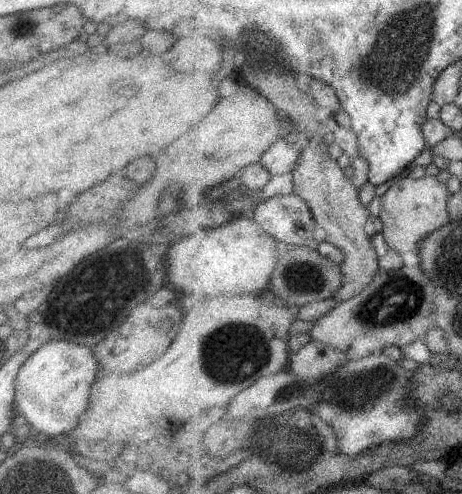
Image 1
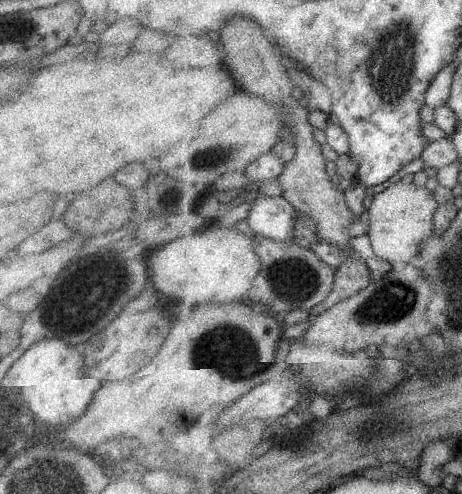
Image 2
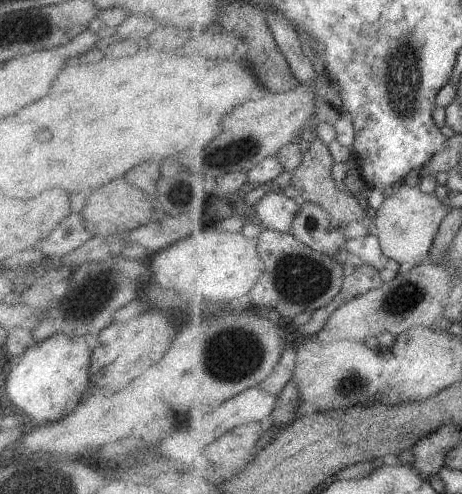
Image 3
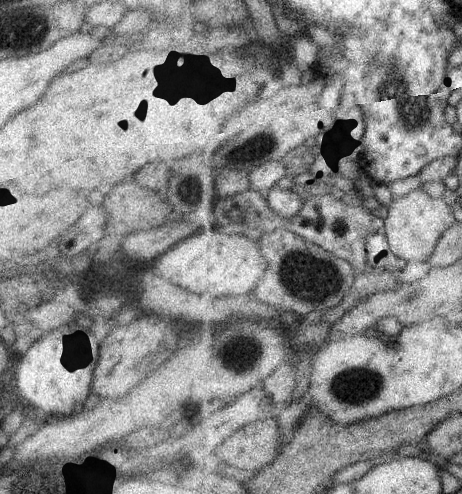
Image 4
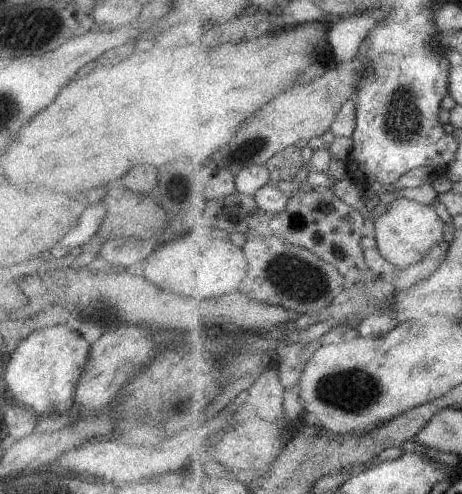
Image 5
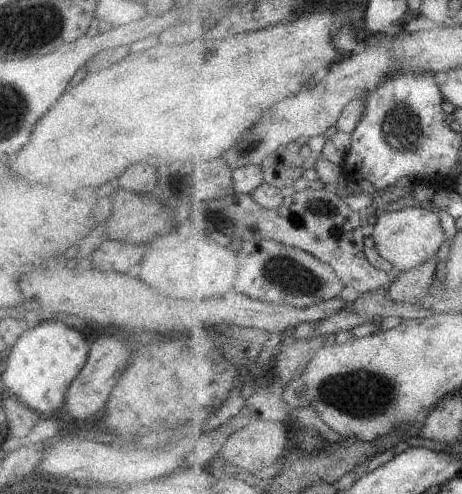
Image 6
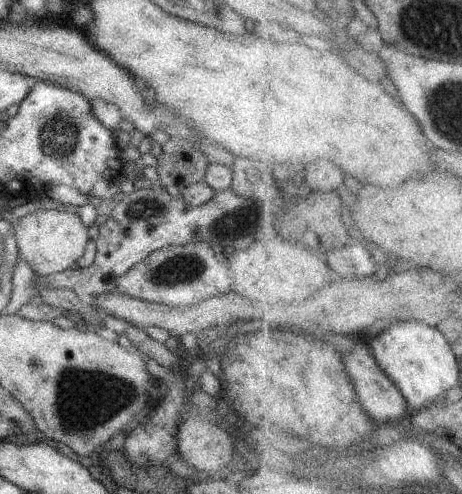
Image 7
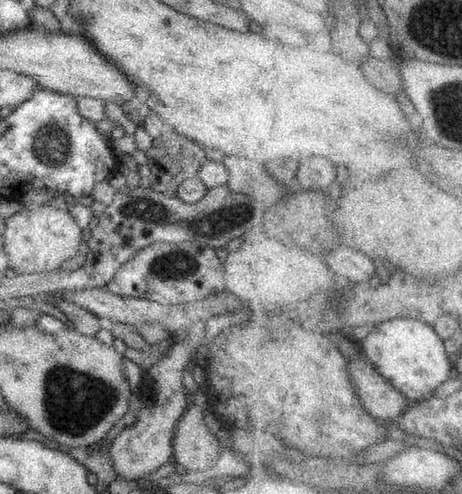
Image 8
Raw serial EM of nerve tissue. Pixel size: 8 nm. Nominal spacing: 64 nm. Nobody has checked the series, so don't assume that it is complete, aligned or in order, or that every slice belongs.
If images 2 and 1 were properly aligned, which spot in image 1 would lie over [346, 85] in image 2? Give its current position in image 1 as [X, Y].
[356, 83]

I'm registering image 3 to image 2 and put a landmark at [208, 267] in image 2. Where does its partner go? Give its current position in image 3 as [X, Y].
[218, 265]

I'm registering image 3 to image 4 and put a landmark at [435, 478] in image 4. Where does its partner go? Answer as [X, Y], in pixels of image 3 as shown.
[425, 480]

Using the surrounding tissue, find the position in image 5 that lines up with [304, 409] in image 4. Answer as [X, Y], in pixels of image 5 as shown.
[294, 411]

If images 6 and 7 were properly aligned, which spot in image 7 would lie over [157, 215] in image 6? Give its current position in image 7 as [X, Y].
[304, 215]

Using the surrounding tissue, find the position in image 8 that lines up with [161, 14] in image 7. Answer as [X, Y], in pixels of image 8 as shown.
[168, 16]

